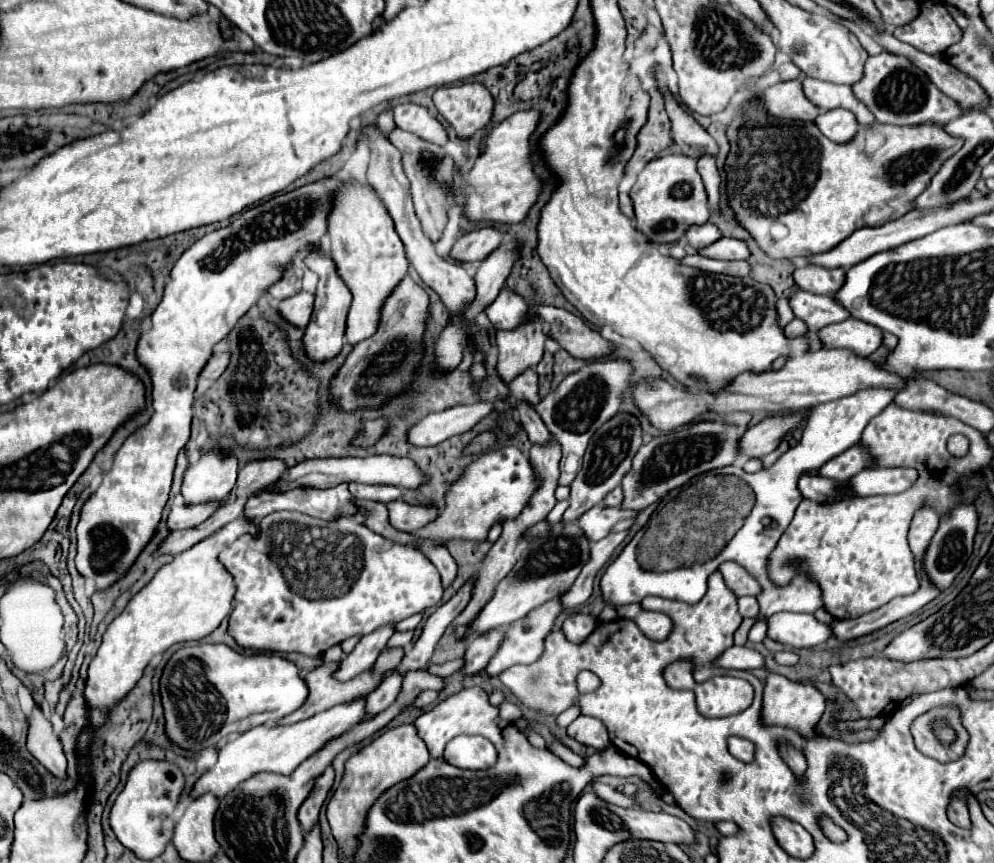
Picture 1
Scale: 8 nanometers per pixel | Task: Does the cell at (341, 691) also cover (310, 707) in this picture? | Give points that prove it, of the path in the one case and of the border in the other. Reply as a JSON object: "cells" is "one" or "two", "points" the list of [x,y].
{"cells":"one","points":[[325,701]]}

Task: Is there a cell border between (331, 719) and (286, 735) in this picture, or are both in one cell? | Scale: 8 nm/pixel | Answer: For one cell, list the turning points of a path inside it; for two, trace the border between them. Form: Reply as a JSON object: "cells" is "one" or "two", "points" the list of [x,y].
{"cells":"one","points":[[309,727]]}

